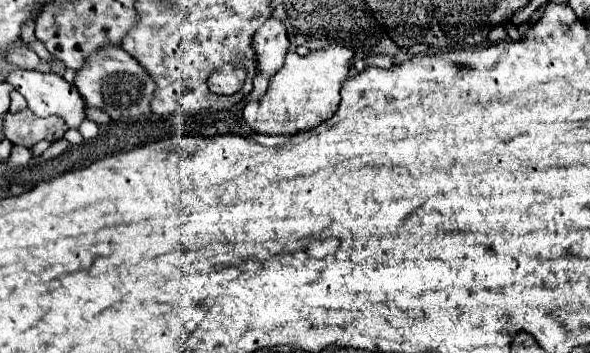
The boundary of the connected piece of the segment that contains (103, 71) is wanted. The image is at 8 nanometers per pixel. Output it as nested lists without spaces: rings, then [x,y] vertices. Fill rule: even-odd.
[[[122,47],[104,49],[104,51],[94,53],[94,57],[90,57],[88,61],[88,67],[76,73],[74,87],[82,95],[86,107],[102,109],[114,121],[136,119],[140,115],[146,115],[146,117],[152,115],[150,101],[154,99],[156,83],[146,73],[146,69],[138,61],[134,61],[134,57],[130,57],[130,53],[126,53]]]

